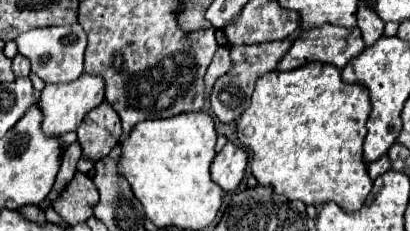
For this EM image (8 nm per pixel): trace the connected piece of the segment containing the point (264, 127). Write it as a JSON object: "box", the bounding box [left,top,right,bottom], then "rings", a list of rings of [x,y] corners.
{"box":[238,63,372,209],"rings":[[[308,63],[292,71],[272,71],[256,81],[250,107],[238,123],[238,139],[252,149],[252,173],[260,185],[270,185],[288,199],[300,199],[306,205],[334,201],[344,209],[360,209],[372,189],[362,143],[366,137],[366,119],[370,115],[368,91],[360,83],[344,83],[340,69],[328,63]]]}

